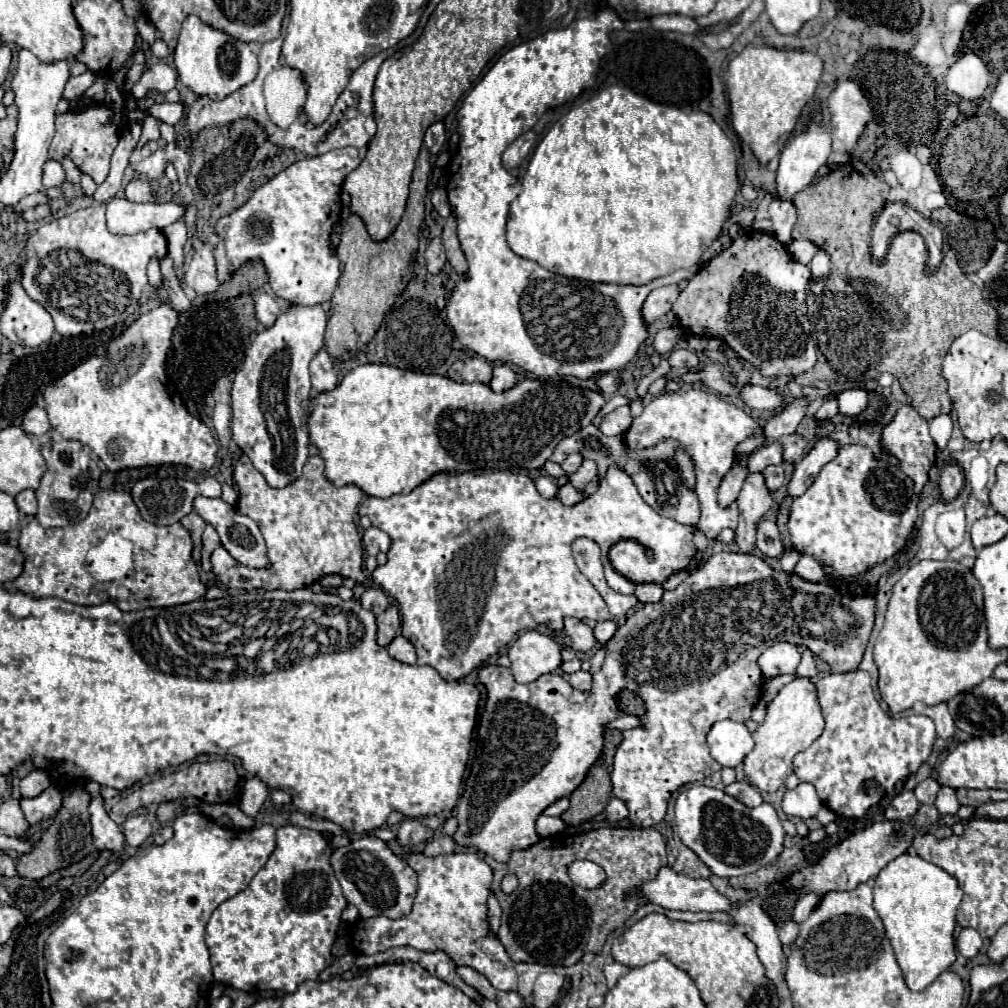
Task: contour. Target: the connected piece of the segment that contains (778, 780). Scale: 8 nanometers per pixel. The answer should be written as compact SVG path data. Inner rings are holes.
M798 677L788 683L768 705L764 723L756 729L754 751L744 759L748 781L760 791L776 791L788 775L792 775L792 757L810 747L824 731L824 717L816 697L816 685L808 677Z

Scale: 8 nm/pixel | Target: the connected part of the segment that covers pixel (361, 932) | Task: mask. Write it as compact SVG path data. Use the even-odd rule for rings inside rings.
M420 851L402 855L402 859L418 875L418 893L414 907L400 919L358 919L352 927L352 947L362 955L386 951L390 947L414 947L418 951L434 953L436 949L448 953L460 967L466 965L482 973L496 989L516 989L516 973L512 959L490 931L488 923L488 895L492 883L492 869L476 853L452 853L426 857Z

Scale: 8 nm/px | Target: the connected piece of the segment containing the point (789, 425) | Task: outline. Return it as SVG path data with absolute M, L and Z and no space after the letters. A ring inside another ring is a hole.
M796 397L792 403L788 403L786 407L782 407L782 409L766 423L766 427L764 427L764 431L762 431L764 441L762 441L760 449L766 447L766 445L776 443L778 437L782 437L782 435L792 435L792 433L796 431L796 427L800 425L800 421L806 417L808 405L810 405L810 403L808 403L806 397Z

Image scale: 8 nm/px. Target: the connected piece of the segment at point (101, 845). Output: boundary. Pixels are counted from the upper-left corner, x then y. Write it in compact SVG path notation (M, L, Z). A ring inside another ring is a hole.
M86 783L86 789L92 793L92 803L90 803L90 823L92 823L92 839L96 849L106 849L114 855L122 853L126 841L120 831L120 827L108 817L102 805L100 797L100 785L98 783Z

